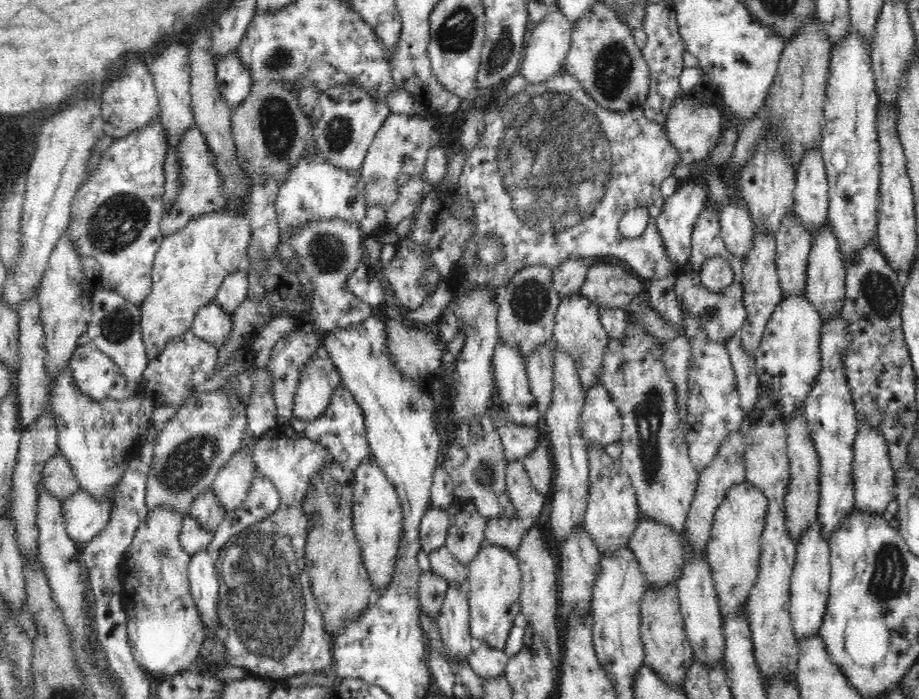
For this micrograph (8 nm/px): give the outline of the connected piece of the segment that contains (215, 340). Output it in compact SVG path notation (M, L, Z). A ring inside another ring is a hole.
M214 300L197 310L191 329L197 337L220 350L232 332L231 314Z

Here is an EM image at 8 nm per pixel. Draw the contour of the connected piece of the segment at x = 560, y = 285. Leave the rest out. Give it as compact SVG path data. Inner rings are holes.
M566 259L553 270L554 290L560 298L580 293L589 267L590 263L582 259Z

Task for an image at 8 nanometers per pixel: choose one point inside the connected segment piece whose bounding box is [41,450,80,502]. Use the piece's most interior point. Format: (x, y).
(58, 477)

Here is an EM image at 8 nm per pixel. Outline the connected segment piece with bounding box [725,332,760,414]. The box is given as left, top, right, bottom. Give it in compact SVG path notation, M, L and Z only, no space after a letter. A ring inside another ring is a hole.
M736 332L725 342L725 348L732 361L742 410L744 414L748 414L756 404L760 382L756 374L755 359L747 354L740 342L739 332Z

